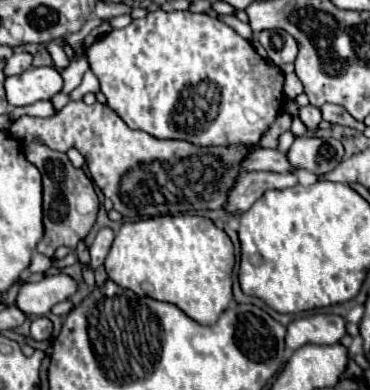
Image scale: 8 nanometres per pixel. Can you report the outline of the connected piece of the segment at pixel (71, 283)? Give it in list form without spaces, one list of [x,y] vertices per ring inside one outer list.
[[[60,272],[40,282],[24,284],[16,296],[16,306],[24,314],[46,316],[54,304],[70,298],[74,292],[76,292],[76,280]]]

